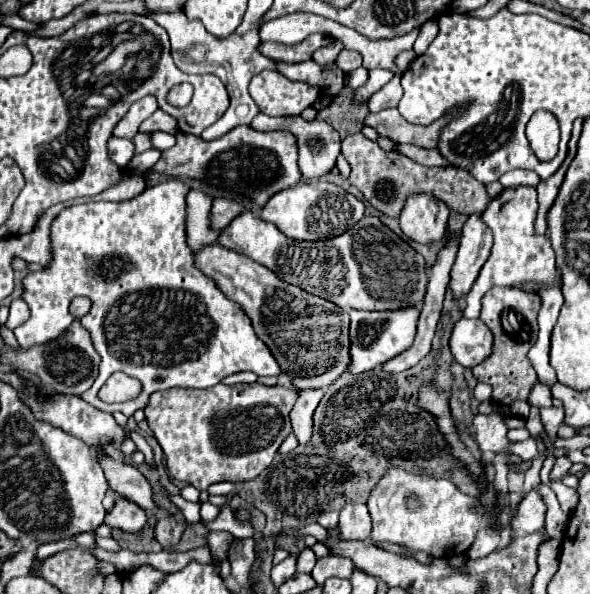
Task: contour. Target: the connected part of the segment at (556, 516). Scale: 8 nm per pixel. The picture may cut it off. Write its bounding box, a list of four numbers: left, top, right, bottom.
[535,484,569,540]

